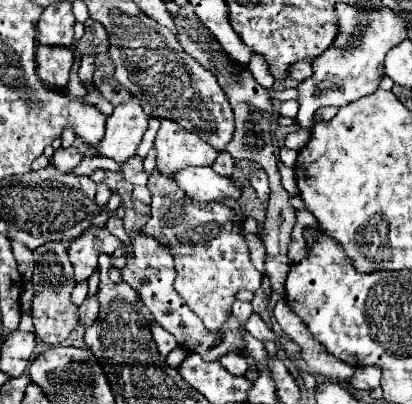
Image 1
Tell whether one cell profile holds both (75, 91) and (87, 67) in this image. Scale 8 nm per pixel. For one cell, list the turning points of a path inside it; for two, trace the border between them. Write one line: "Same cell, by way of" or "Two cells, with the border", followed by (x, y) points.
Two cells, with the border (82, 56), (80, 60), (78, 74), (79, 79), (82, 81), (82, 84), (87, 86)

